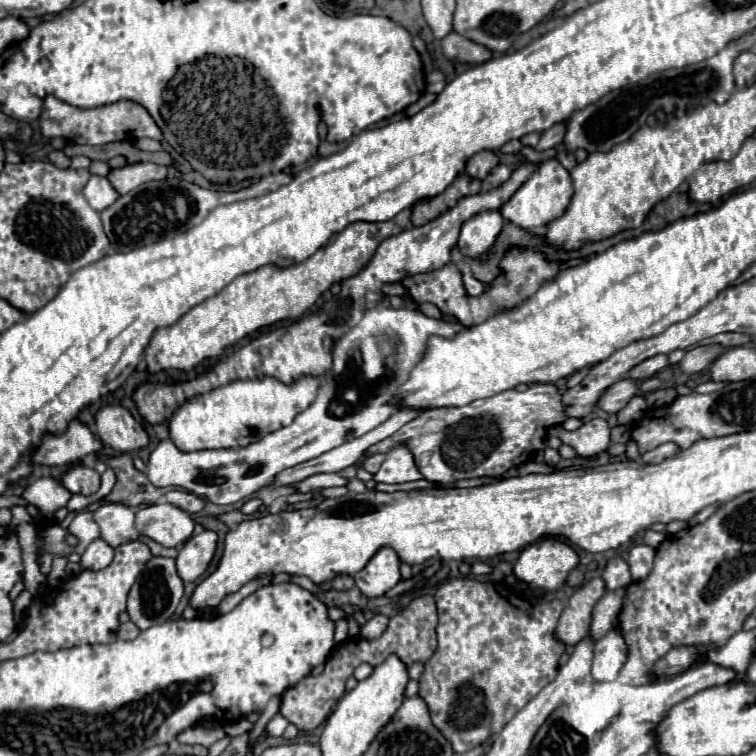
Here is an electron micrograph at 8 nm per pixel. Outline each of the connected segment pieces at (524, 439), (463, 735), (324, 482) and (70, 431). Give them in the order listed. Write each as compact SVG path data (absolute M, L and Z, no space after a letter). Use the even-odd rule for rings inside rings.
M534 383L526 391L508 389L504 395L492 395L472 401L464 407L428 409L398 433L372 445L366 455L386 453L398 443L406 443L414 453L416 465L424 479L434 483L454 483L470 477L498 477L512 465L522 465L528 457L544 447L548 429L564 423L562 395L552 383Z
M448 579L436 593L438 607L438 649L426 661L420 677L418 695L428 703L434 725L452 743L454 753L460 755L482 745L488 737L500 733L500 729L534 697L542 691L542 685L554 681L558 673L558 659L566 645L556 639L556 623L562 613L558 599L530 603L510 593L500 583L474 581L474 579Z
M318 473L300 481L296 487L298 491L306 493L310 489L324 489L324 487L338 487L338 485L348 485L348 479L340 477L338 473Z
M70 421L64 433L46 433L30 457L34 464L64 466L80 461L88 453L98 453L100 449L100 439L86 425L80 421Z

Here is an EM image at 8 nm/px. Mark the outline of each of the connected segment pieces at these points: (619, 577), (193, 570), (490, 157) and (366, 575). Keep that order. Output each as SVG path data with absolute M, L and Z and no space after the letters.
M614 557L608 561L608 565L604 567L604 573L602 573L604 581L606 581L606 587L612 591L612 589L618 589L618 587L624 587L628 583L632 583L632 577L630 577L630 571L628 571L628 563L622 559L622 557Z
M202 531L194 535L178 553L176 567L184 581L196 581L208 569L218 549L218 535L214 531Z
M480 151L480 153L476 153L476 155L468 161L466 173L468 173L470 177L484 179L484 177L490 173L490 169L494 169L498 163L500 163L500 161L498 161L498 157L496 157L492 151Z
M380 547L366 567L354 575L356 587L368 597L384 595L400 579L400 557L392 547Z

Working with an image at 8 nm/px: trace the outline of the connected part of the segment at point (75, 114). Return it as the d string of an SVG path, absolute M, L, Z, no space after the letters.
M46 97L42 105L42 115L38 119L42 135L62 135L70 143L78 145L106 145L114 141L136 141L142 137L152 137L162 141L162 131L150 117L150 113L134 101L116 101L112 105L94 107L94 109L78 109L56 97Z

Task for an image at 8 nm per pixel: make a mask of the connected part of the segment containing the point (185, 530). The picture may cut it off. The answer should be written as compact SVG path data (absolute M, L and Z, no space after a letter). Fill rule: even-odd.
M158 503L136 513L136 529L164 547L182 547L194 533L194 521L190 513L170 503Z

